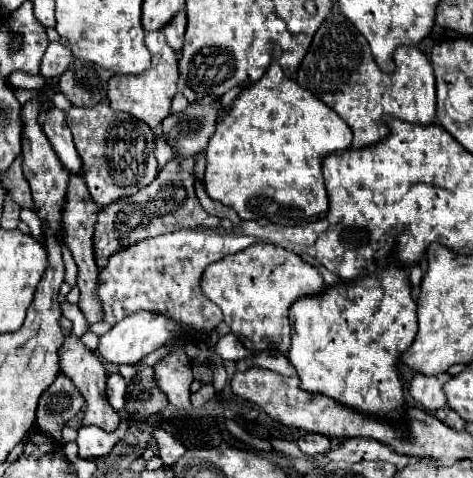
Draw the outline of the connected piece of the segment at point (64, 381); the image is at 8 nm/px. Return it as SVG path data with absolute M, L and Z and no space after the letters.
M60 374L54 384L42 394L38 402L38 420L40 430L54 440L60 440L58 430L74 418L84 408L84 398L78 388L68 380L68 376Z

